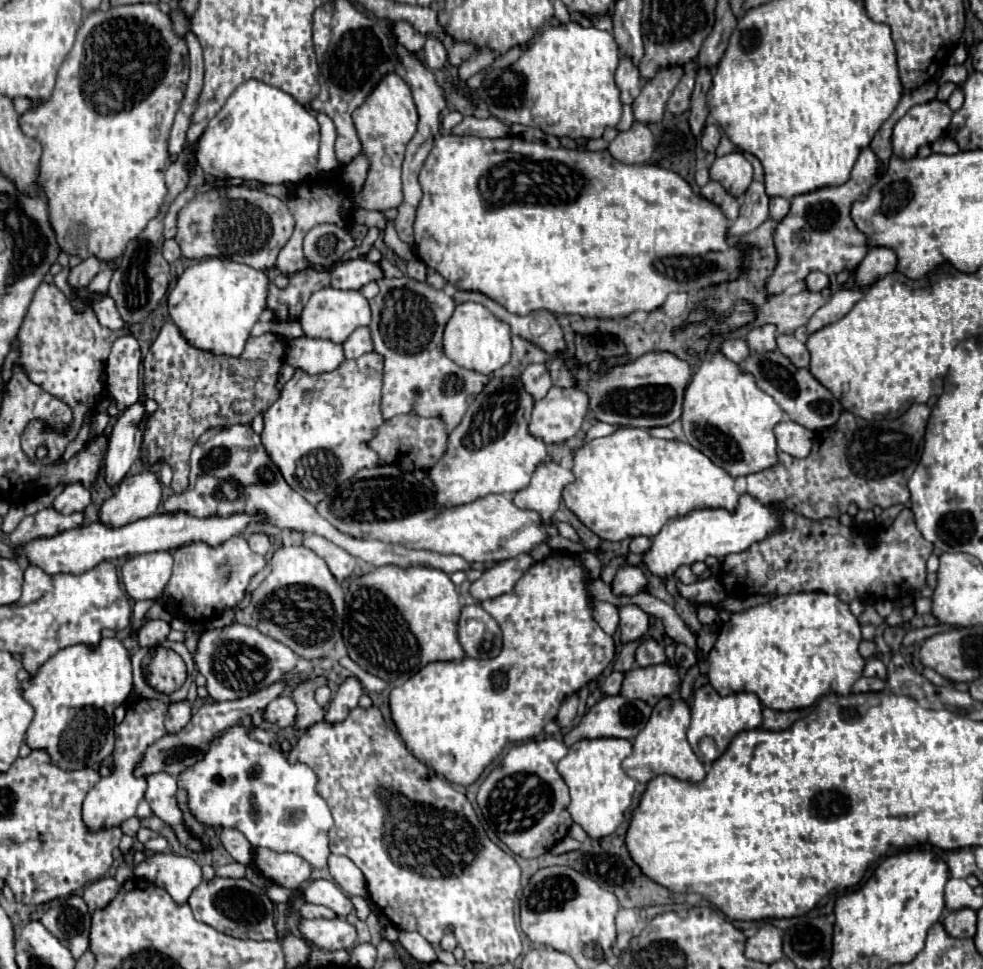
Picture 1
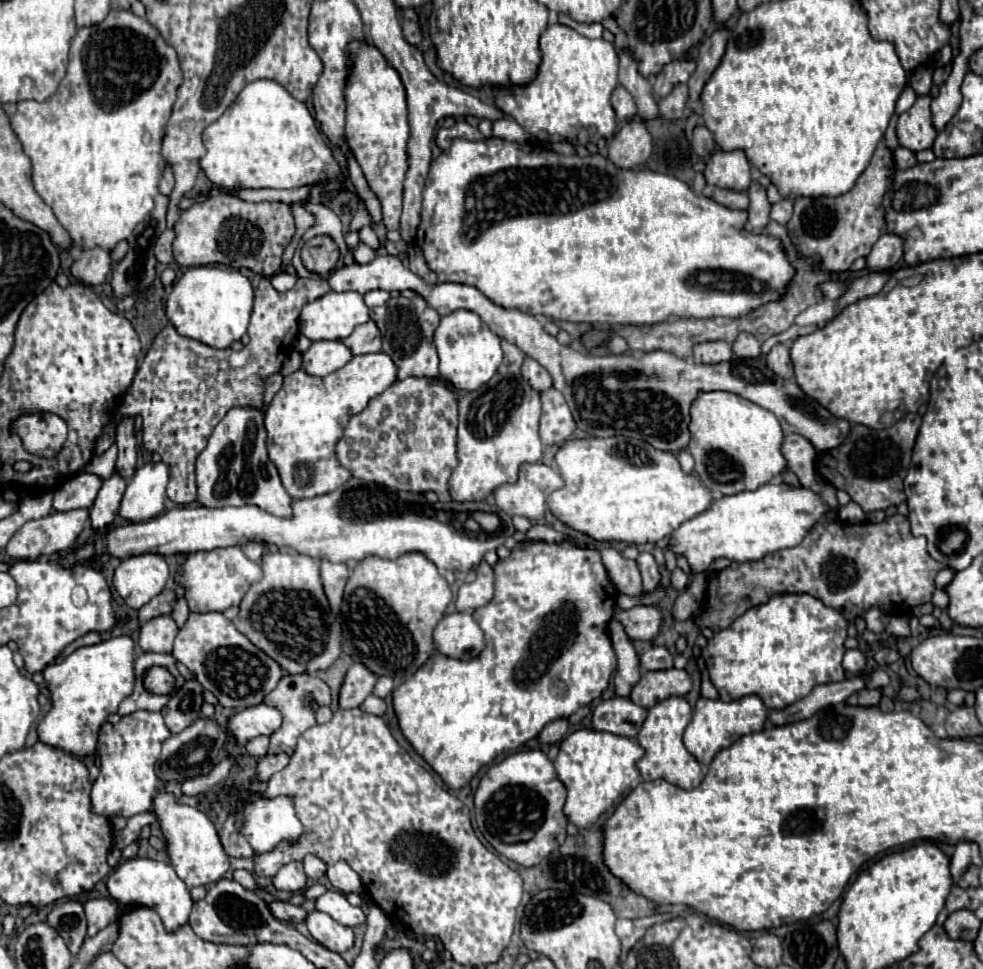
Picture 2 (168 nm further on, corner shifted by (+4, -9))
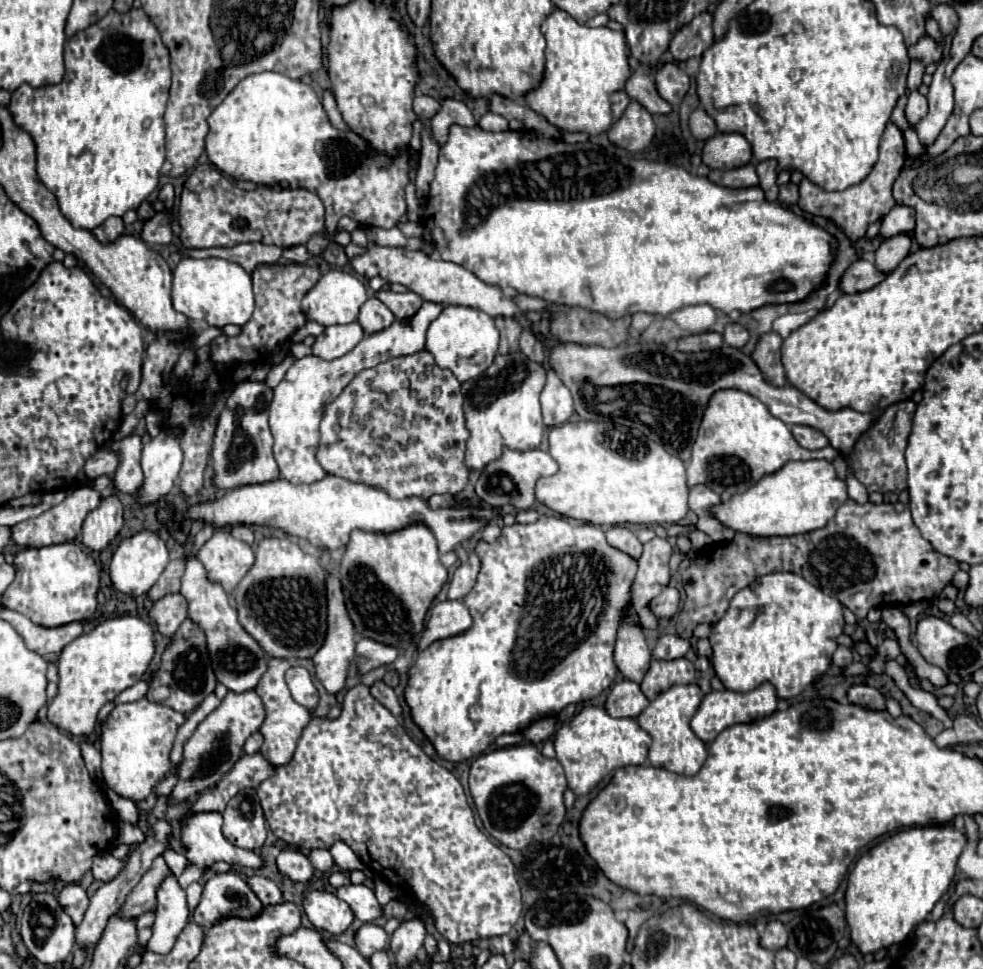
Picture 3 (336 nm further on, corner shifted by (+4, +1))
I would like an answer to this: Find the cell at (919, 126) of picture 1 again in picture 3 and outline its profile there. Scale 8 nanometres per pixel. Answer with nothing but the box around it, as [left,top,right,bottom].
[906,90,928,126]

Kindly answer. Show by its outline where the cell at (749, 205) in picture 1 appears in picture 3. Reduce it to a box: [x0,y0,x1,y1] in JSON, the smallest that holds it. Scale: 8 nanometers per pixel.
[756,160,778,202]

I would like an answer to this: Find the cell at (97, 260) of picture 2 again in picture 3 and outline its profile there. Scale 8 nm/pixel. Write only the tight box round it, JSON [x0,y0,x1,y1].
[92,216,124,242]

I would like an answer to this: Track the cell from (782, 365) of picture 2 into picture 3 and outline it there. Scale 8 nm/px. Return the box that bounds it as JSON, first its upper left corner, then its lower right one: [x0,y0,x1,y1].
[752,332,786,388]

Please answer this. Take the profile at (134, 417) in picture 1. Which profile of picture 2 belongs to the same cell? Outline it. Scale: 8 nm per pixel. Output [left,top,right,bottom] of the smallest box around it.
[90,470,126,530]

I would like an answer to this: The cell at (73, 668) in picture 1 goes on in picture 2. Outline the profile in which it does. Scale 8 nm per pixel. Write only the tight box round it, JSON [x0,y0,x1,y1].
[36,636,134,758]

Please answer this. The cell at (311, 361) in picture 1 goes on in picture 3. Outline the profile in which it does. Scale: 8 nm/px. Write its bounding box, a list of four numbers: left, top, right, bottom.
[312,322,364,360]

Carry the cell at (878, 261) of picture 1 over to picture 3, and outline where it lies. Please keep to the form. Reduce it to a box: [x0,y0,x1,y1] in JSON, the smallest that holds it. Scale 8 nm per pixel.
[880,204,914,238]

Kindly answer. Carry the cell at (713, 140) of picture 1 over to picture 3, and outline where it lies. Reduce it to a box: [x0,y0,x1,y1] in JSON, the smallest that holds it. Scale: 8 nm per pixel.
[690,108,716,140]

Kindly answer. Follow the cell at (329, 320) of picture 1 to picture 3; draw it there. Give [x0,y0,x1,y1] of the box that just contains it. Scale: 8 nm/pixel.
[302,270,368,326]

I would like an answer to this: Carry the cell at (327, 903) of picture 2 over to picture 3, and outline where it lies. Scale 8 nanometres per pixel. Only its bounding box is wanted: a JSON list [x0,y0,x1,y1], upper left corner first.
[336,884,382,922]

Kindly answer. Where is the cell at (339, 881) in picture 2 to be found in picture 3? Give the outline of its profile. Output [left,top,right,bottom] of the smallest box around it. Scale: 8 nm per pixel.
[330,842,364,872]

